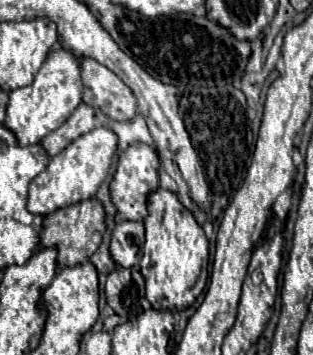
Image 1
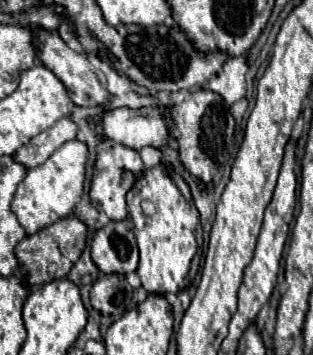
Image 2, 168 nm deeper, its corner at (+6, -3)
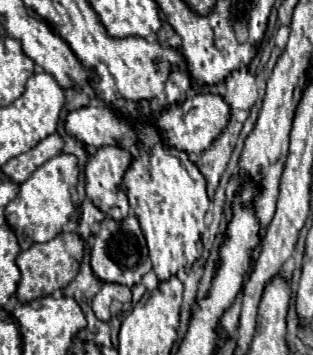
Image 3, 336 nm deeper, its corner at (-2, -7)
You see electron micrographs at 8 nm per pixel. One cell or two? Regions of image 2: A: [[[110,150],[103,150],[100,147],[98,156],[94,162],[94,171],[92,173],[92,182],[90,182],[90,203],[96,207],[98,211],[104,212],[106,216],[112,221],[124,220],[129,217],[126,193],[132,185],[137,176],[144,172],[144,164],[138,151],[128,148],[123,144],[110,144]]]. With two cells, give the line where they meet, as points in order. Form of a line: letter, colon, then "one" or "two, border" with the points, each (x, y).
A: one

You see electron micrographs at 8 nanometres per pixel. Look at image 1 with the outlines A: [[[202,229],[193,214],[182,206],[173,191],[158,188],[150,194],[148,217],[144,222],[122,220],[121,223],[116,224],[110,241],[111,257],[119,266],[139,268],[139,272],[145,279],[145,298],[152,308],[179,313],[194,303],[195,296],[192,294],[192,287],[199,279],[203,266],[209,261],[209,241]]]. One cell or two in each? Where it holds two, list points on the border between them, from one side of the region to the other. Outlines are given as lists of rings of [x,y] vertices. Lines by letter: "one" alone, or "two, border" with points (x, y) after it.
A: two, border (144, 222), (144, 241), (140, 246), (138, 266)

